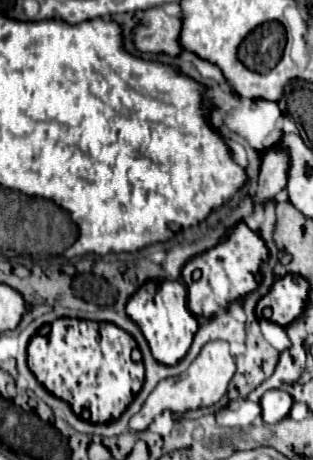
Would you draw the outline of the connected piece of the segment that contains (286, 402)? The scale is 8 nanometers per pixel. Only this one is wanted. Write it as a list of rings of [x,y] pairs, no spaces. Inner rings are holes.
[[[280,389],[266,391],[262,395],[262,399],[260,399],[264,421],[266,423],[278,423],[278,421],[282,421],[284,417],[288,417],[292,403],[294,403],[294,399],[286,391],[280,391]]]

